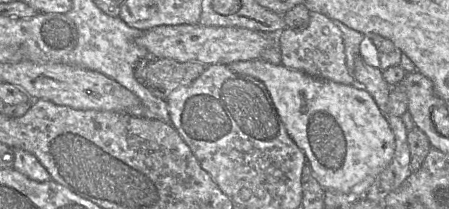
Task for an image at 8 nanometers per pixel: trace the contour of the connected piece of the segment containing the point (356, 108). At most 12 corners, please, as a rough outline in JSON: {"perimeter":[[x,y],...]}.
{"perimeter":[[262,59],[266,86],[325,190],[392,161],[394,133],[363,87]]}

